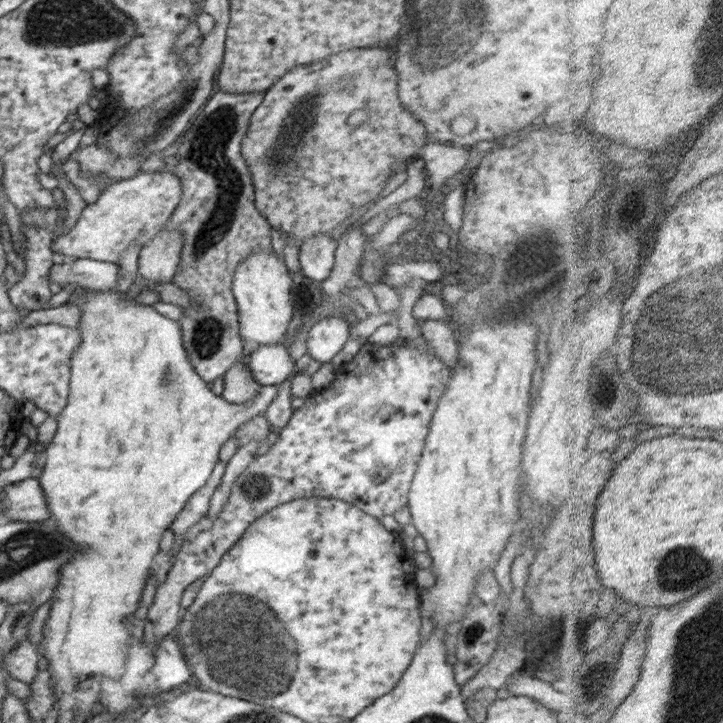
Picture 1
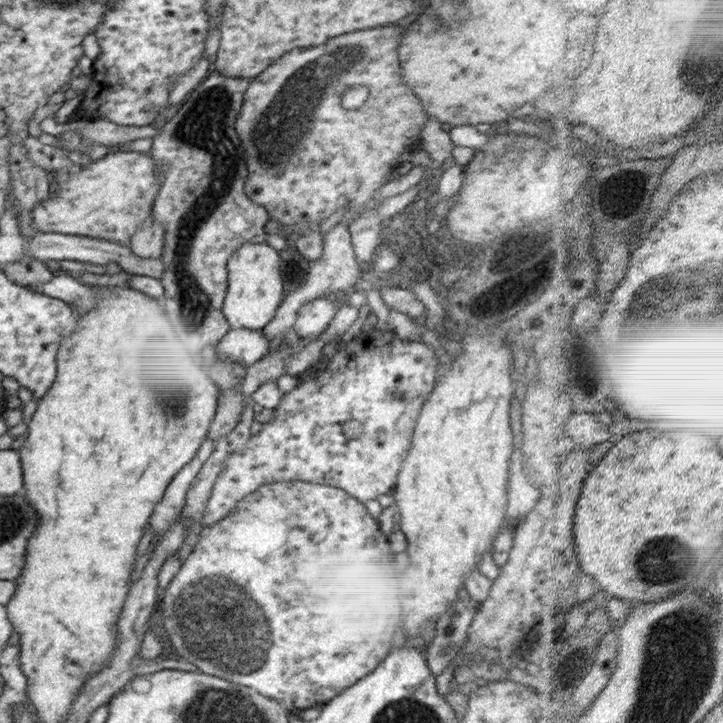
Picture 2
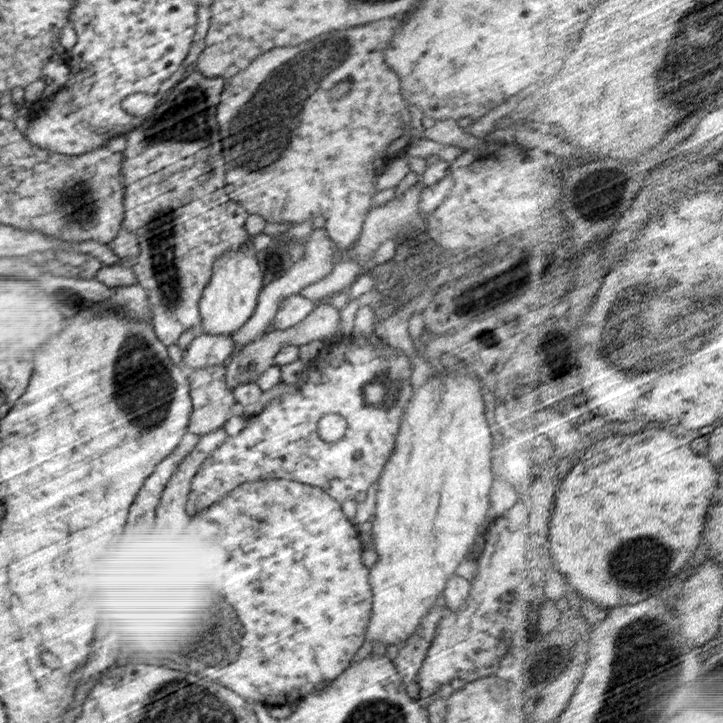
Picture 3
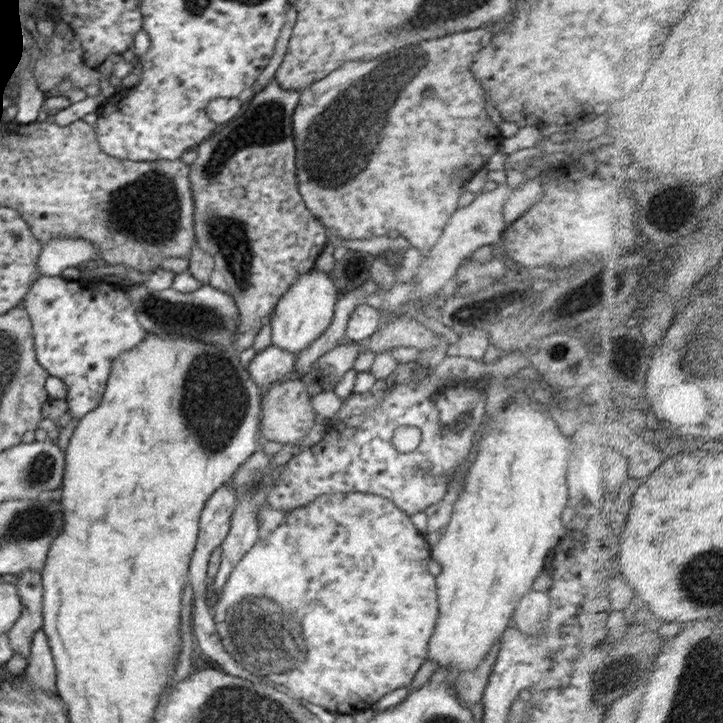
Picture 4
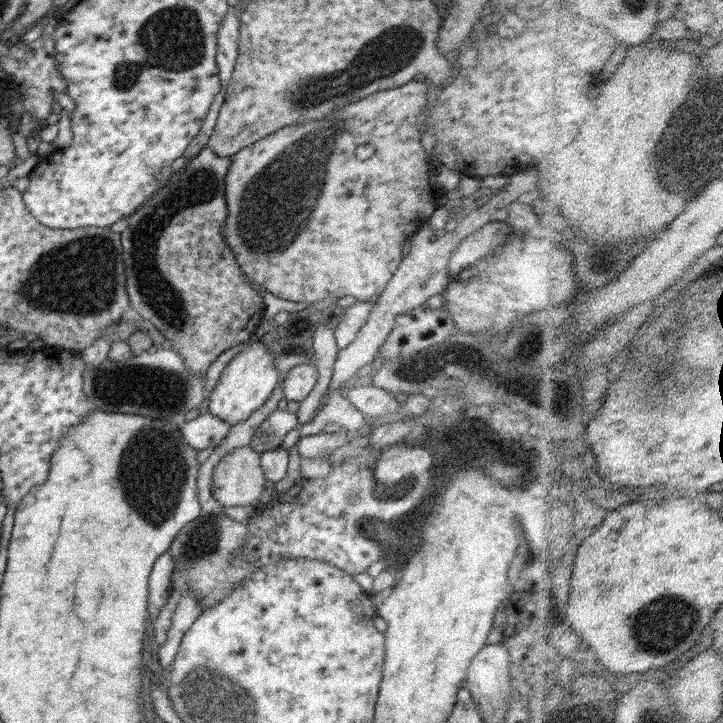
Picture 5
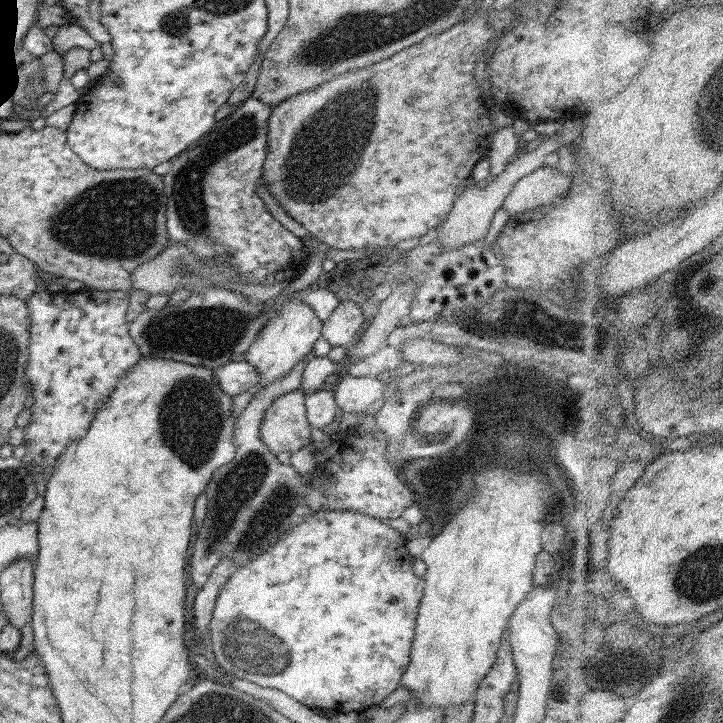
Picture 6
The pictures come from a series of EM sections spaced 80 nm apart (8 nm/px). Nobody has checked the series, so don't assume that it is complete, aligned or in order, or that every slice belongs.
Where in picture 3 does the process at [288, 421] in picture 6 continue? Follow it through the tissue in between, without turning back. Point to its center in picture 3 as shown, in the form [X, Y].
[213, 403]

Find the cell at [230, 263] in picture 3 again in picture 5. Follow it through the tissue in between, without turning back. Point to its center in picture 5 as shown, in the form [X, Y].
[249, 380]

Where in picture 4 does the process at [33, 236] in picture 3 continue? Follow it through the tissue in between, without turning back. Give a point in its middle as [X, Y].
[55, 258]

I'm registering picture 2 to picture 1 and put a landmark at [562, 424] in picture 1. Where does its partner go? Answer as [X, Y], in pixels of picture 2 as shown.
[546, 409]

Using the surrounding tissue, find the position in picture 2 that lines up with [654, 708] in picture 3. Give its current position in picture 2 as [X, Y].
[682, 709]

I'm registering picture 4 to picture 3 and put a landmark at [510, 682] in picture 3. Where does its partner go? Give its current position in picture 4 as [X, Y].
[578, 693]

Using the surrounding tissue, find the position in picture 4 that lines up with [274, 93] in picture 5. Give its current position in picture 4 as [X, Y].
[344, 35]

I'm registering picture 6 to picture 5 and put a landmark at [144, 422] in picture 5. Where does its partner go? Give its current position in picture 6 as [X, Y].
[187, 362]

